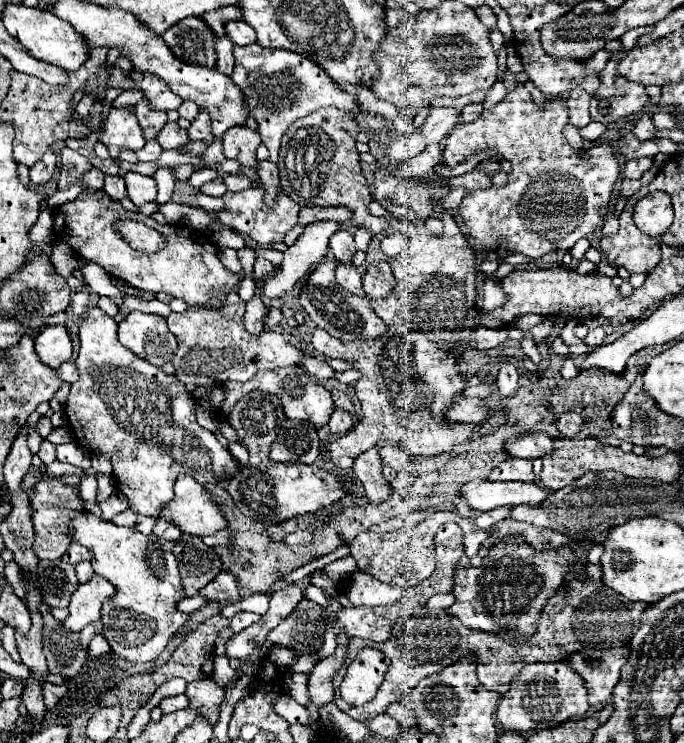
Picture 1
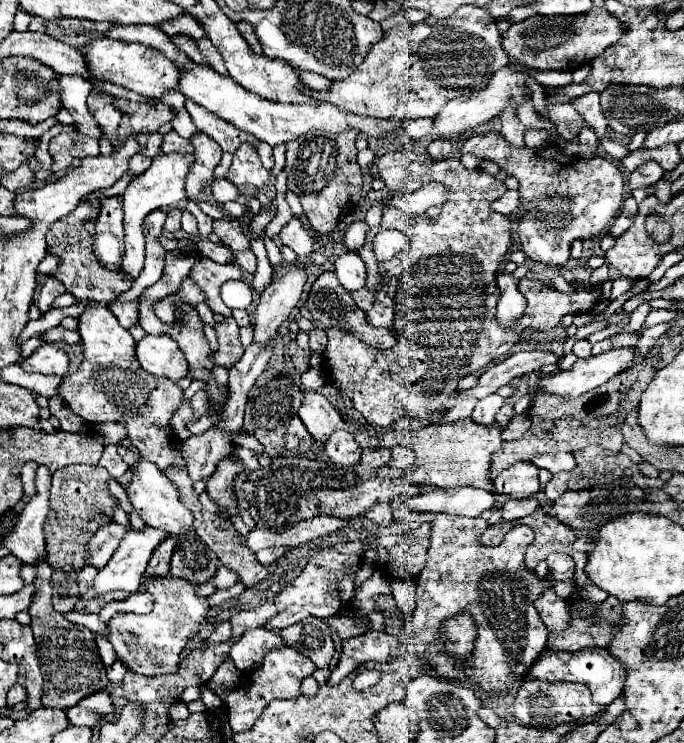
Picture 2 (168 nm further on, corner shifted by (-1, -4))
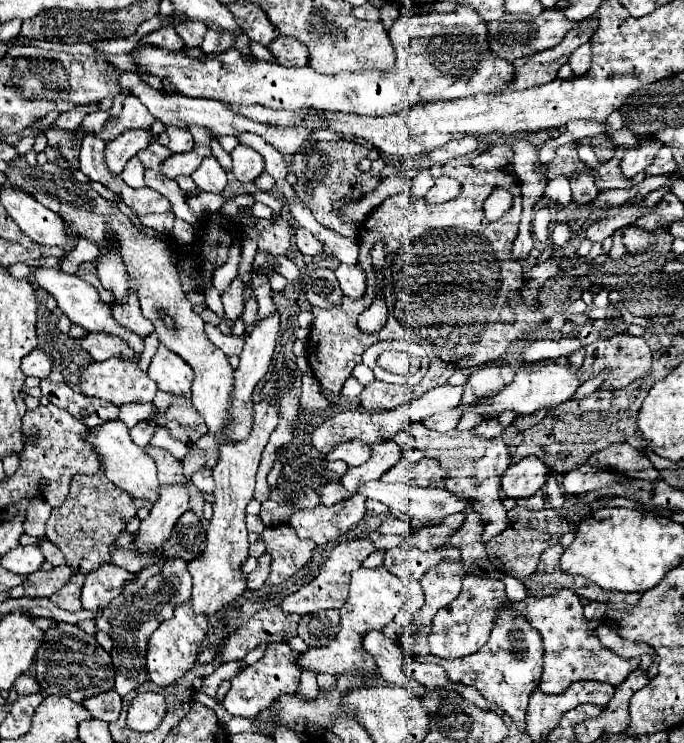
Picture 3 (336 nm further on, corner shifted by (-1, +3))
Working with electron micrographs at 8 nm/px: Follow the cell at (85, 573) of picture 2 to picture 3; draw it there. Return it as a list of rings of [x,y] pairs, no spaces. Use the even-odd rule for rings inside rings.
[[[107,564],[85,576],[81,602],[85,610],[103,610],[115,596],[119,596],[127,582],[137,580],[137,574],[127,572],[115,564]]]

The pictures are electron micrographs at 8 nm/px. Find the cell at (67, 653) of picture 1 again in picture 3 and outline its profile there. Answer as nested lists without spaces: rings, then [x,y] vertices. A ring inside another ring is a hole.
[[[59,622],[45,632],[45,640],[37,652],[35,672],[43,692],[63,694],[75,702],[83,702],[91,696],[107,692],[113,688],[115,682],[111,656],[97,644],[95,636],[89,636],[79,626],[65,622]]]

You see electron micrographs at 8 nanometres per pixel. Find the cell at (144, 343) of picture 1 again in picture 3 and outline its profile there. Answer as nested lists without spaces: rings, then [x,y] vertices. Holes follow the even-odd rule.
[[[163,344],[159,346],[147,374],[151,380],[155,380],[159,390],[179,398],[191,398],[191,380],[193,380],[191,366],[175,352],[163,348]]]

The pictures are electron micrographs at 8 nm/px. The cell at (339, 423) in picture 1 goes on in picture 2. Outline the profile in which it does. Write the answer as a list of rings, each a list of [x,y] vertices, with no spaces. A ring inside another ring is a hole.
[[[343,429],[335,431],[327,439],[325,451],[331,457],[331,461],[333,463],[339,463],[339,465],[355,465],[361,459],[361,449],[355,443],[353,435],[349,431],[343,431]]]

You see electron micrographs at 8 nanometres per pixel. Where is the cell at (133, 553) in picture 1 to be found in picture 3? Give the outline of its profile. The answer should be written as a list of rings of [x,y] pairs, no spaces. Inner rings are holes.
[[[189,604],[179,606],[175,610],[175,618],[163,622],[151,634],[149,652],[147,652],[147,672],[149,672],[151,680],[161,688],[175,684],[185,672],[189,672],[195,666],[203,640],[205,640],[205,634],[207,634],[207,618],[195,614]]]

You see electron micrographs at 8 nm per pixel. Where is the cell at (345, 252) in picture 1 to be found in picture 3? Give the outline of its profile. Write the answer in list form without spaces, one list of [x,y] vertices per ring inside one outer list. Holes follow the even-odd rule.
[[[339,264],[339,268],[335,270],[335,276],[341,284],[341,290],[343,290],[343,296],[347,298],[363,298],[365,296],[365,276],[363,276],[363,270],[361,266],[351,266],[347,268],[347,264]]]

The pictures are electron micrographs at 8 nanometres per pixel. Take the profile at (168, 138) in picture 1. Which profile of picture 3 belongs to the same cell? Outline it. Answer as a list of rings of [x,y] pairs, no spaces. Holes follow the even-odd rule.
[[[167,126],[167,130],[157,136],[157,142],[167,146],[173,154],[189,152],[193,148],[193,144],[195,144],[191,132],[189,130],[181,130],[177,126]]]

